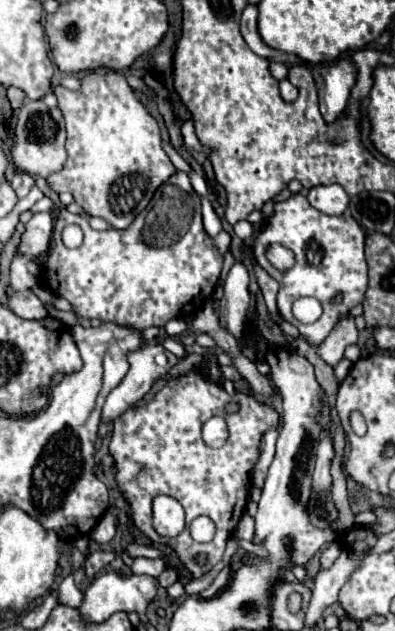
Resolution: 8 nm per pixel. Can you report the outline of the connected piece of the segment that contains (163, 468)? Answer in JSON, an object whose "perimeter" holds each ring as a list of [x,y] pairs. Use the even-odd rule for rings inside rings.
{"perimeter":[[[188,371],[184,375],[162,375],[164,377],[164,387],[160,391],[156,391],[154,399],[150,403],[146,403],[144,407],[130,407],[124,415],[120,415],[114,421],[114,435],[112,435],[112,447],[110,447],[110,455],[114,457],[114,465],[116,465],[116,483],[118,489],[122,493],[122,499],[126,501],[128,509],[130,509],[130,517],[134,521],[134,525],[152,541],[172,549],[180,563],[184,565],[184,569],[194,577],[200,579],[204,577],[214,565],[220,563],[220,557],[224,553],[226,547],[226,539],[232,537],[238,521],[242,519],[244,511],[246,511],[246,503],[248,503],[248,491],[250,491],[250,469],[256,465],[258,455],[260,455],[260,443],[262,437],[268,429],[278,427],[280,417],[278,413],[256,401],[250,395],[244,395],[240,391],[236,391],[234,395],[226,393],[226,389],[216,383],[214,379],[198,373],[198,371]],[[230,401],[236,401],[240,405],[240,411],[234,415],[226,415],[224,413],[224,405]],[[220,415],[226,419],[228,423],[228,431],[230,437],[226,441],[224,447],[220,449],[210,449],[204,441],[202,441],[202,425],[214,417]],[[158,495],[170,495],[174,499],[180,501],[180,505],[186,511],[186,529],[174,537],[174,539],[166,539],[160,537],[154,529],[152,529],[152,501]],[[198,515],[208,515],[214,523],[216,523],[216,537],[210,543],[196,543],[190,533],[188,533],[188,525],[192,523],[192,519],[196,519]]]}

